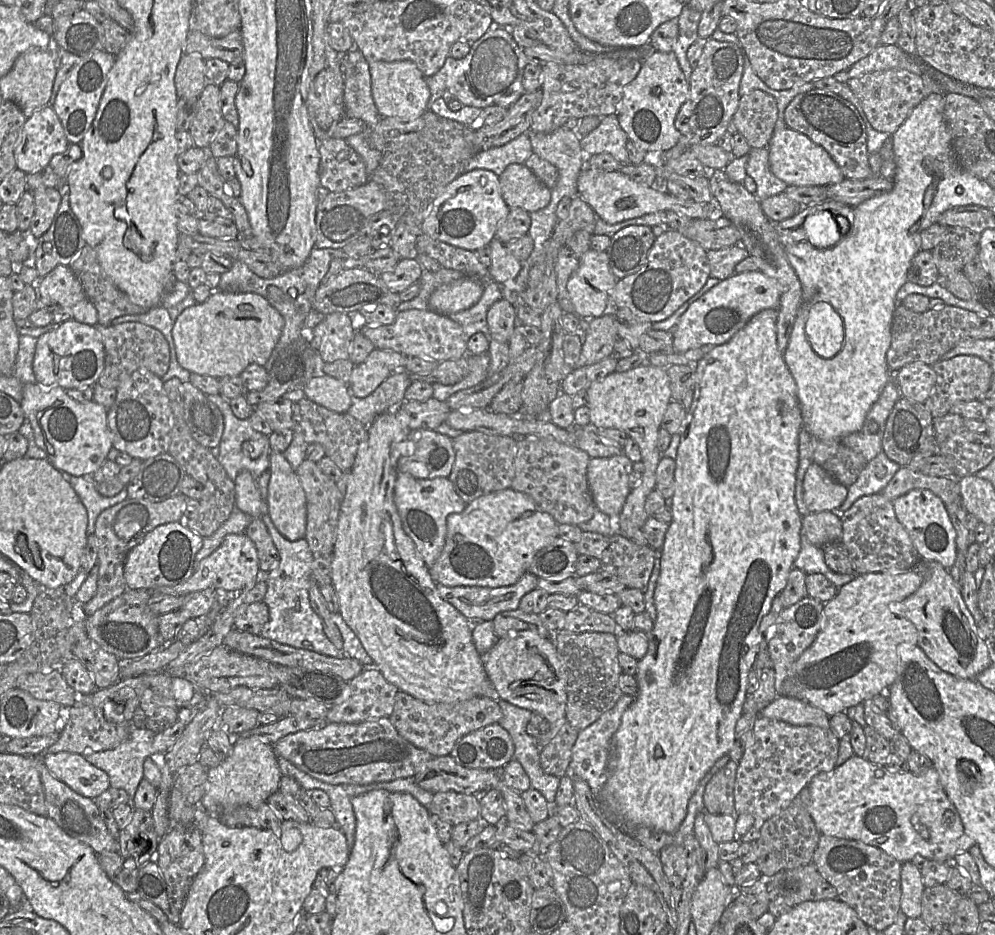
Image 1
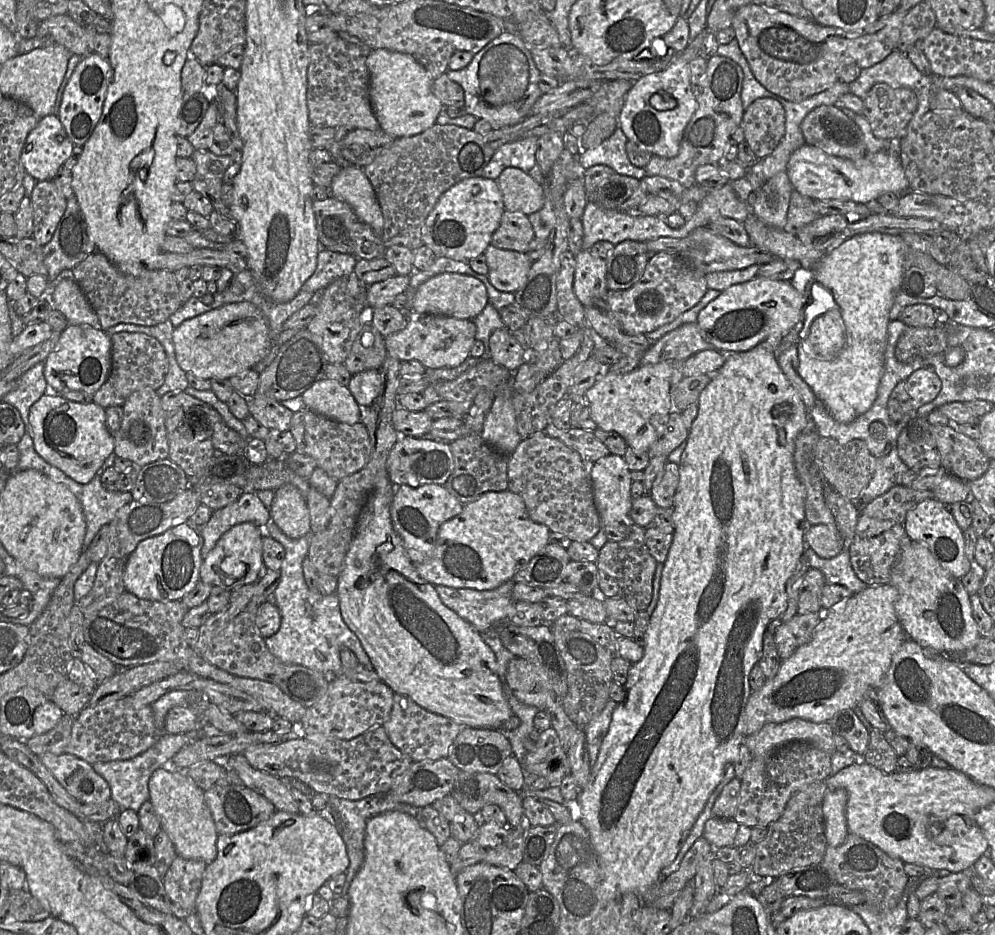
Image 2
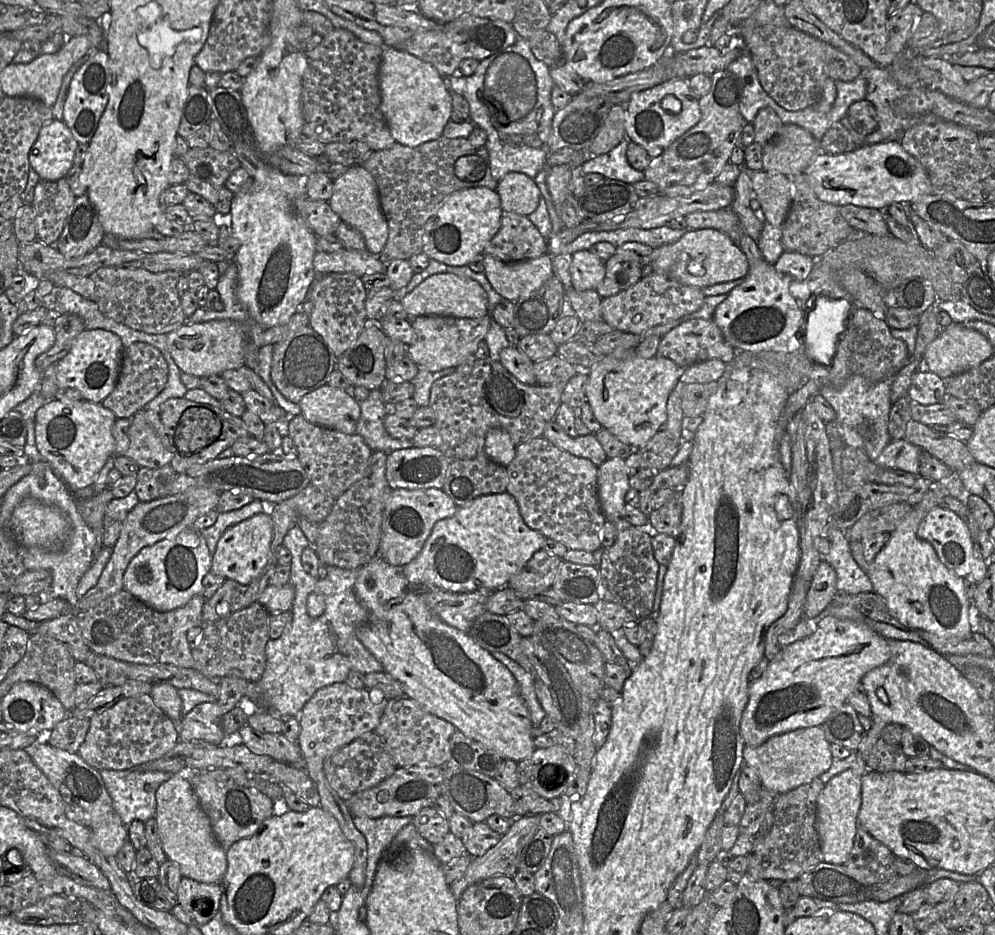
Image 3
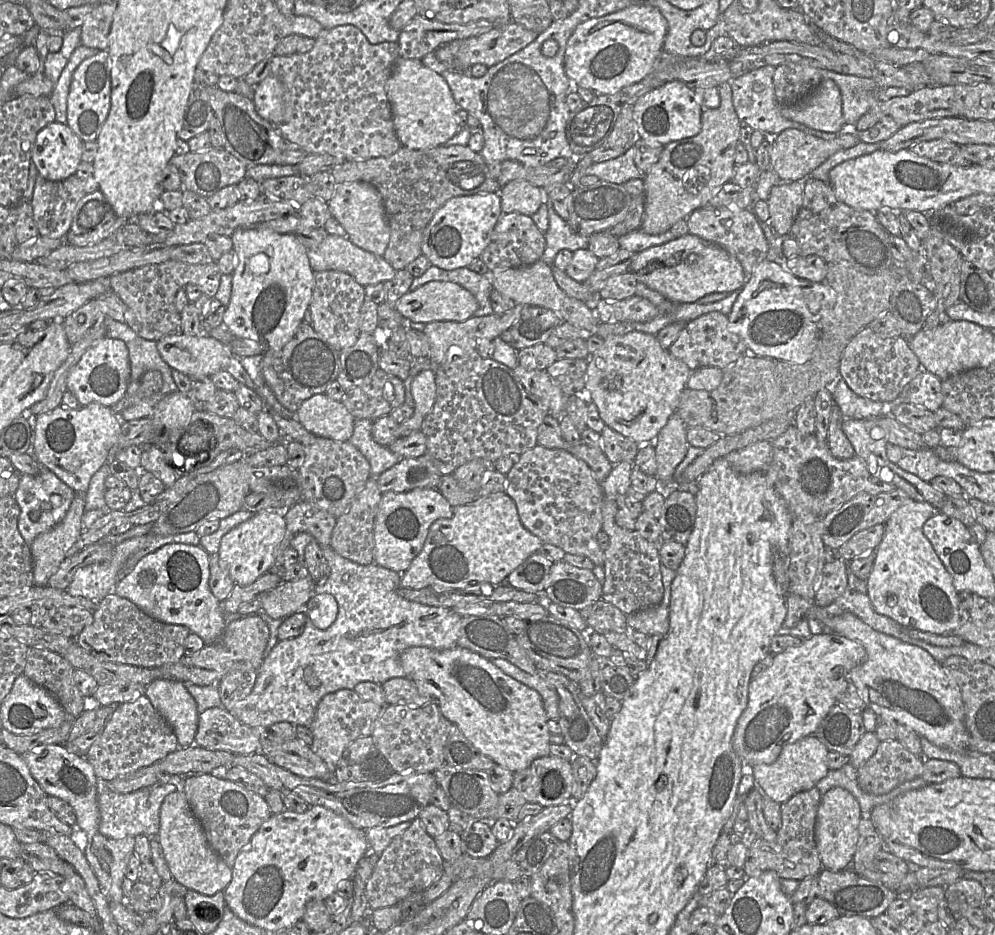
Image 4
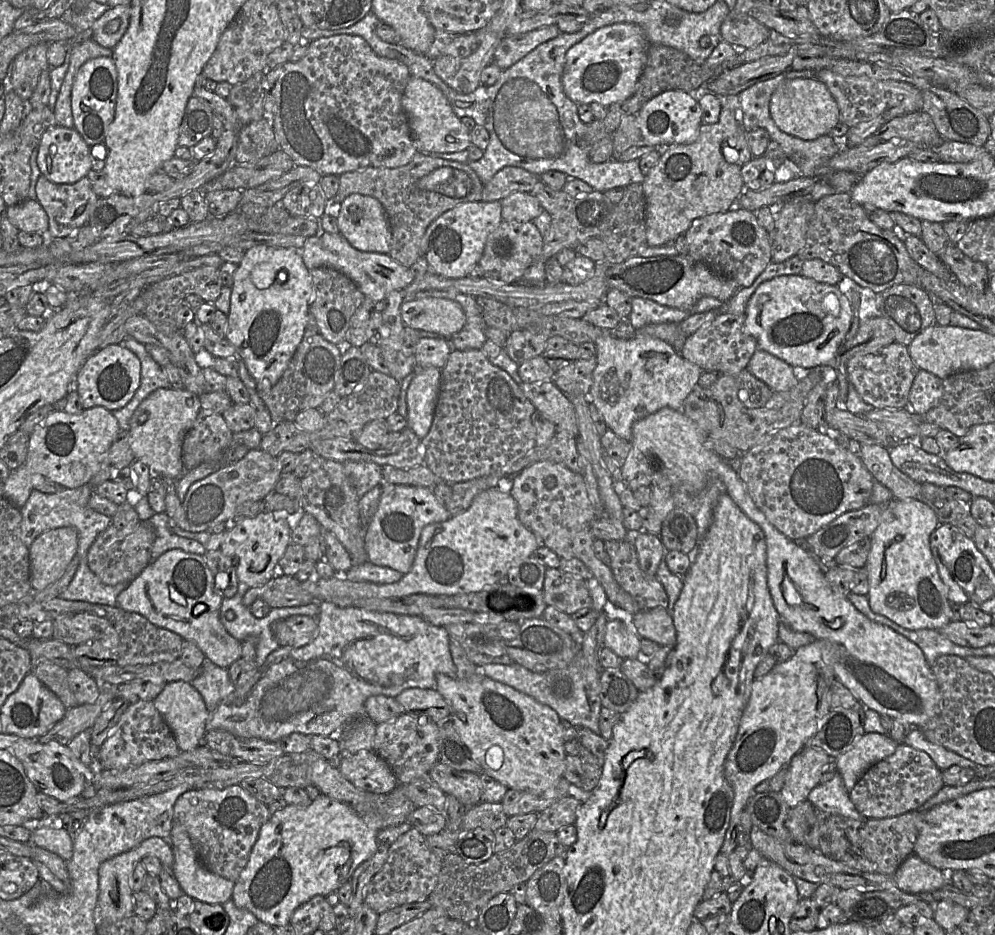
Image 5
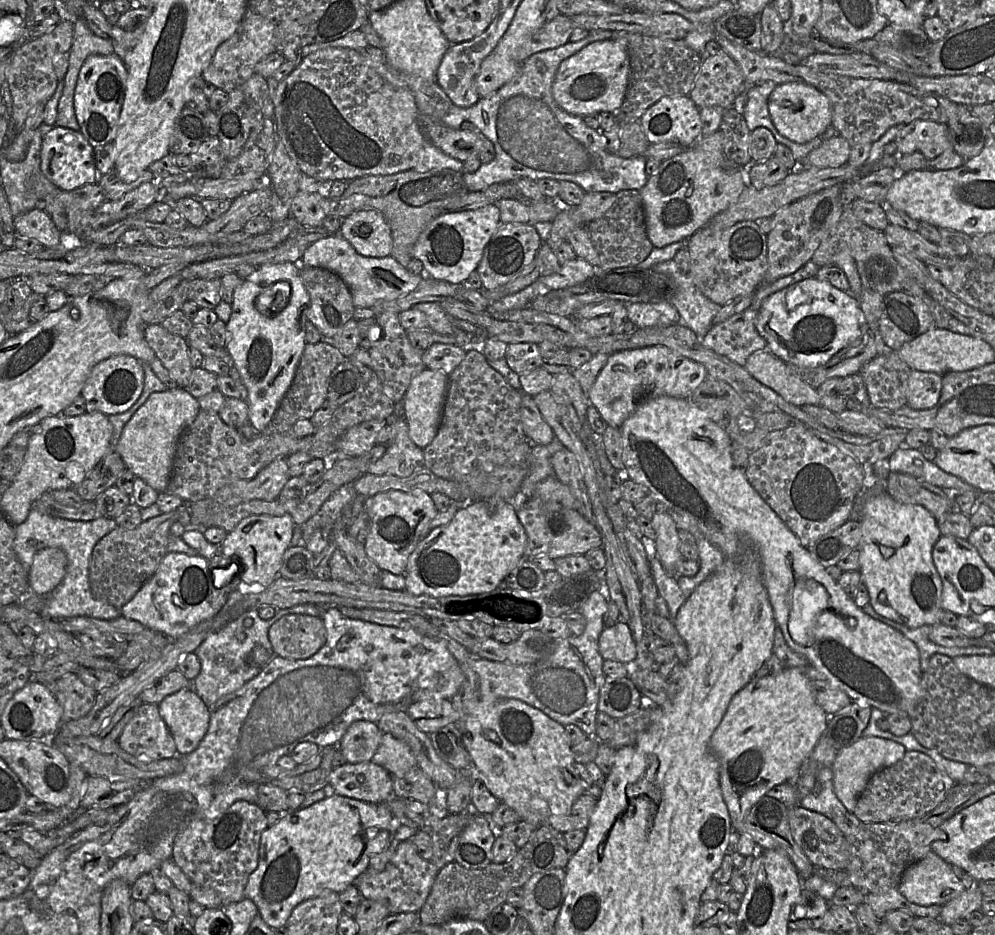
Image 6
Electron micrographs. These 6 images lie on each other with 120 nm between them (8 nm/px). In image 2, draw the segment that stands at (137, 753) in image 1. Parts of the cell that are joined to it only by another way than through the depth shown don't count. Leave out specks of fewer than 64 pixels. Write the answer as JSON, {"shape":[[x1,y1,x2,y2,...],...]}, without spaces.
{"shape":[[206,724,203,728,197,728,193,731,183,734,169,734,162,732,157,742,142,754,129,759,117,760,111,762,96,762,91,766,99,775,101,775,109,784,111,789,111,799,113,799,121,810,131,809,138,812,142,804,150,800,148,788,149,779,152,773,163,768,167,760,171,759,183,746,195,742,207,735,225,734,216,730,213,726]]}

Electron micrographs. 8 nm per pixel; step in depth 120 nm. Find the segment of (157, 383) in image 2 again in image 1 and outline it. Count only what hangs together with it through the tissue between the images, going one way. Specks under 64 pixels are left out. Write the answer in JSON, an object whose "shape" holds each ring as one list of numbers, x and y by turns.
{"shape":[[125,322,117,325,97,324,105,350,104,370,98,384,105,388,117,387,132,373,147,370,163,377,170,365,170,349,164,335,157,329,139,322]]}

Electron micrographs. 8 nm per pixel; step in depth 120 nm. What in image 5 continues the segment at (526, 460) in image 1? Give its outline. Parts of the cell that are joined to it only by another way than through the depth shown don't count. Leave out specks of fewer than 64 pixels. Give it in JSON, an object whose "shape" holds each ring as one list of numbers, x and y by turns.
{"shape":[[550,460,538,461,511,477,510,494,518,505,520,521,538,536,538,541,561,559,578,558,583,561,603,586,609,601,616,606,632,615,643,610,615,580,610,566,603,563,594,552,595,538,591,532,591,524,596,513,588,498,581,473]]}

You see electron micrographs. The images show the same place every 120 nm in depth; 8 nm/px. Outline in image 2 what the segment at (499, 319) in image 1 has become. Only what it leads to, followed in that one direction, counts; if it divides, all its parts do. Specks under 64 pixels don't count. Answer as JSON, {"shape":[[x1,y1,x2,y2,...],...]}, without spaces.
{"shape":[[504,327,495,330,489,339,491,359,498,365,515,372,525,361,525,348]]}

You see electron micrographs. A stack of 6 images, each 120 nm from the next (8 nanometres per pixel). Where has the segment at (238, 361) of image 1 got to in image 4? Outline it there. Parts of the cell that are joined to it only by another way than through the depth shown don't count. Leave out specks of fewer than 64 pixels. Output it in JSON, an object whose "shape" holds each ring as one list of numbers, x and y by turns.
{"shape":[[171,334,157,341,162,359,190,376,211,375,225,369,231,355,228,347,209,335]]}

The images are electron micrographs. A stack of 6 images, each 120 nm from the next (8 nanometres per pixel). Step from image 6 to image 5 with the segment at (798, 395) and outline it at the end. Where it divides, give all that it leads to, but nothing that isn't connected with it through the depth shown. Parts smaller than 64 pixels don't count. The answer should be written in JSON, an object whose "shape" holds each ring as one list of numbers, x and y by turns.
{"shape":[[761,349,753,354,746,370,764,382,773,392,788,391,798,382,791,365]]}

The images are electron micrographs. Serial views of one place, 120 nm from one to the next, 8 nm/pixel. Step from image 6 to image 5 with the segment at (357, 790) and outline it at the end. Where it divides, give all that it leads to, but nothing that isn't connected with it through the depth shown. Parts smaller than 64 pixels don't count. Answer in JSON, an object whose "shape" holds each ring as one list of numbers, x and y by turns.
{"shape":[[360,750,354,754,341,751,338,769,357,788,370,793,387,794,399,783,390,766,373,750]]}

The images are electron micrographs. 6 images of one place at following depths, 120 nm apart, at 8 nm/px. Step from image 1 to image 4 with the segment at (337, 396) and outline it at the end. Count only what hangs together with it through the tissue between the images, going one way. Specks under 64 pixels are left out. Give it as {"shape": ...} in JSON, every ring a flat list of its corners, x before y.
{"shape":[[325,393,305,400,297,416,308,432,336,441,349,441,356,421,341,401,332,400]]}

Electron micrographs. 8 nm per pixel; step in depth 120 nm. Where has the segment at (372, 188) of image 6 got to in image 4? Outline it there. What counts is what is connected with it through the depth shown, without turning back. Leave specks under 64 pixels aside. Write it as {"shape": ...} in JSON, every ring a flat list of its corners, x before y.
{"shape":[[441,145,429,149,401,146,388,157,346,160,330,171,336,184,365,182,377,189,390,229,390,238,382,256,396,271,422,254,423,232,434,213,449,199,457,196,499,193,497,180,490,177,480,153,463,145]]}

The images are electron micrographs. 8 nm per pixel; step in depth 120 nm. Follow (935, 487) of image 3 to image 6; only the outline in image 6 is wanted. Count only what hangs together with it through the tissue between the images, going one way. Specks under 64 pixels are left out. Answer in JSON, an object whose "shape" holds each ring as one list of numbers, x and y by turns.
{"shape":[[884,491,865,499,860,522,862,538,857,549,860,551,862,582,868,589,870,605,883,617,909,628,939,623,945,610,941,606,942,582,932,558,933,547,942,536,935,517,925,507,897,502]]}

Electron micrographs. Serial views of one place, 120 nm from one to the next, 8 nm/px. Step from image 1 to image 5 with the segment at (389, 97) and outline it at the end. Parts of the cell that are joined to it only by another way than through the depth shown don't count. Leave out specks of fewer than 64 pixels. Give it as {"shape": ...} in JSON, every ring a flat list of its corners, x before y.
{"shape":[[410,76,401,103,418,151,428,154,454,153,467,150,471,146,470,130,461,123,445,95,435,85]]}

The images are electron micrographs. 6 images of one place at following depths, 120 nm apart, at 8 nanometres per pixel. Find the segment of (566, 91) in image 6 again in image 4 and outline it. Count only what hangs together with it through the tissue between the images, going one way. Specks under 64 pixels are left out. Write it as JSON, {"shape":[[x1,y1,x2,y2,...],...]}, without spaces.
{"shape":[[633,2,630,6,603,17,579,24,566,45,564,69,578,86,595,94,615,94,642,81,663,55,668,23,653,5]]}

